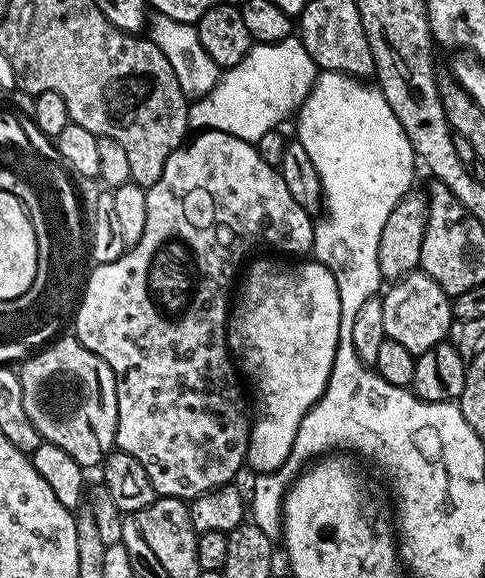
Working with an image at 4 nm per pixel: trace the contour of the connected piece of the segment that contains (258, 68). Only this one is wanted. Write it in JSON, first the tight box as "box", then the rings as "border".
{"box":[188,36,317,145],"border":[[[288,36],[278,43],[253,44],[242,61],[221,74],[210,95],[204,95],[189,106],[188,124],[194,129],[226,131],[240,140],[256,145],[265,133],[277,128],[290,115],[295,116],[299,112],[305,97],[312,91],[317,74],[317,65],[306,53],[299,36]]]}

